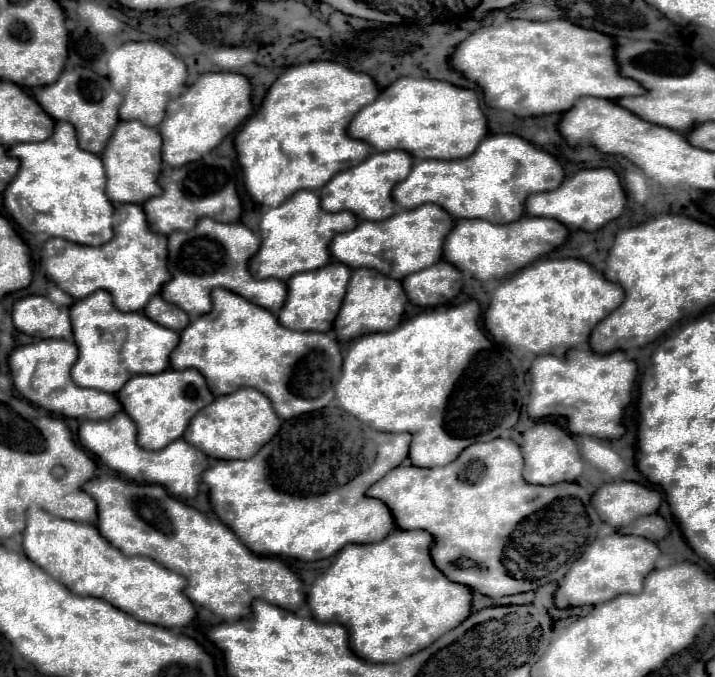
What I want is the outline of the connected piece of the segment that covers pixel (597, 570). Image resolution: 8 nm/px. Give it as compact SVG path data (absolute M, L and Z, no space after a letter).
M608 535L586 547L586 551L570 565L568 573L554 591L554 605L558 609L582 607L582 605L600 605L622 593L638 593L642 589L644 577L654 569L660 549L644 539L634 535Z

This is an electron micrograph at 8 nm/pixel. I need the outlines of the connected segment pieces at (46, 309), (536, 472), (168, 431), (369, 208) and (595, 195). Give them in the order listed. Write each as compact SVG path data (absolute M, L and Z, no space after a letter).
M28 295L12 305L12 323L18 331L38 339L70 339L70 317L68 307L56 305L42 295Z
M536 423L532 429L524 431L522 441L522 457L524 457L524 471L522 477L530 485L554 485L562 481L576 481L584 469L584 461L578 455L578 449L570 435L566 435L554 423Z
M166 369L156 375L134 375L126 381L126 385L116 393L124 413L136 423L136 441L142 449L162 449L170 441L176 441L186 431L190 417L198 413L198 409L206 407L204 379L200 373L188 371L172 371Z
M386 151L386 153L372 153L356 167L344 169L336 173L320 191L320 205L324 211L338 213L338 211L350 211L358 219L368 221L384 221L394 213L394 201L392 201L392 187L406 179L412 169L412 157L402 151Z
M582 169L570 179L564 179L558 189L530 195L524 201L526 215L532 217L550 217L570 229L582 231L596 231L608 221L622 215L626 205L626 193L620 185L618 175L612 169Z

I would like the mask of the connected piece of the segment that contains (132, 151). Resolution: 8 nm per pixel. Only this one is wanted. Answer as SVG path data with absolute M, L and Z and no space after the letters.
M120 121L108 139L100 159L106 171L106 195L112 203L136 203L142 205L146 199L158 195L158 173L162 169L160 159L162 139L158 131L142 125L140 121Z

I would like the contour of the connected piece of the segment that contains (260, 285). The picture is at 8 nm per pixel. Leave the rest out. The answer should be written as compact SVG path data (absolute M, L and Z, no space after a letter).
M200 217L190 231L174 231L168 235L168 271L170 281L162 285L162 299L186 311L190 317L208 313L210 289L224 287L254 305L272 313L286 299L286 285L278 279L254 279L248 271L248 259L258 251L258 237L242 223L218 223L210 217Z

